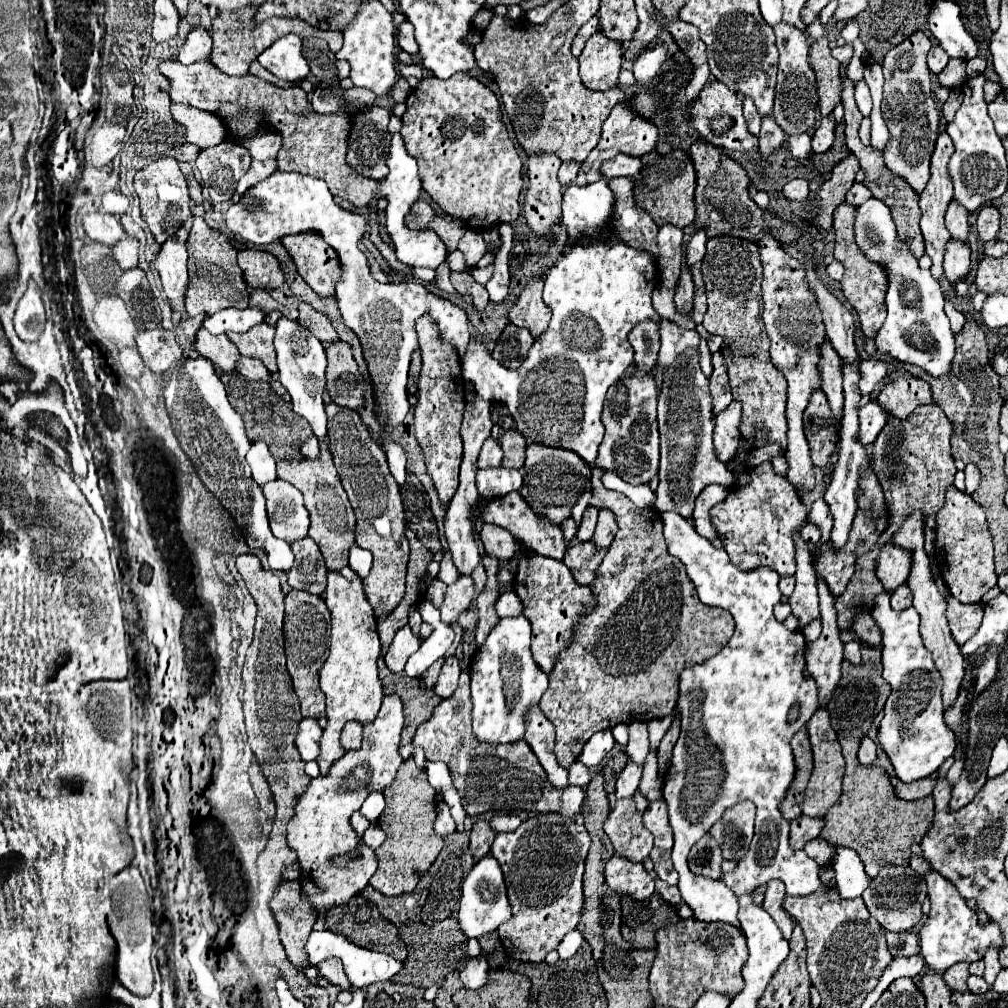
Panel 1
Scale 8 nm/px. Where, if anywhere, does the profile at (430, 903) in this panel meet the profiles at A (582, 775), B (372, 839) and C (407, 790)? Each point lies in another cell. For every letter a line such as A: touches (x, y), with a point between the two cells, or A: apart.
A: apart
B: apart
C: touches (416, 884)

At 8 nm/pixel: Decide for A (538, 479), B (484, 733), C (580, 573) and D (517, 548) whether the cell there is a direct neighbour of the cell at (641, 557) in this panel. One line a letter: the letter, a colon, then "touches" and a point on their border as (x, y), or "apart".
A: touches (591, 481)
B: touches (546, 690)
C: touches (597, 567)
D: touches (568, 644)

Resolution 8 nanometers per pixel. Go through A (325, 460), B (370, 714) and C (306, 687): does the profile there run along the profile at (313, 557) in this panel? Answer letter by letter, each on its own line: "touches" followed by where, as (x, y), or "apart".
A: touches (319, 551)
B: touches (326, 581)
C: touches (306, 592)

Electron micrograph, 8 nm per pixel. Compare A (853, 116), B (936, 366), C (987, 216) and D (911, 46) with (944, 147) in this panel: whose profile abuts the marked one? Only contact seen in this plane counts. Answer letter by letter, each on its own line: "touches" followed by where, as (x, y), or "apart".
A: touches (919, 223)
B: touches (934, 276)
C: apart
D: touches (930, 163)

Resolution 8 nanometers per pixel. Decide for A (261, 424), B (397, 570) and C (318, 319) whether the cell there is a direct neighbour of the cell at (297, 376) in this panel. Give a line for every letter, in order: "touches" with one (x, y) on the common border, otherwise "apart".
A: touches (307, 423)
B: touches (326, 421)
C: touches (311, 332)

